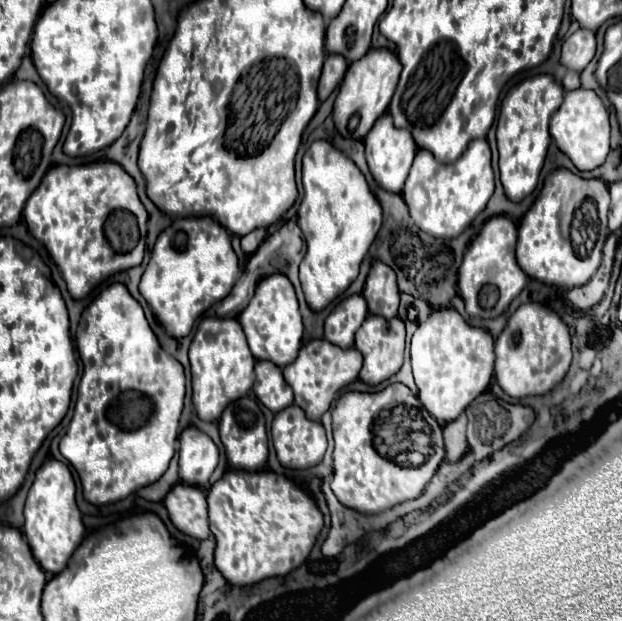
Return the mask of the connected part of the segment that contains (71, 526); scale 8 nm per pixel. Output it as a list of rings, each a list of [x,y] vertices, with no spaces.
[[[46,460],[34,478],[34,484],[28,492],[26,498],[26,506],[24,506],[24,536],[34,552],[34,558],[38,560],[38,564],[48,570],[48,572],[62,572],[72,556],[72,552],[80,546],[82,538],[84,538],[84,524],[82,524],[82,514],[76,506],[74,500],[74,478],[68,470],[66,464],[62,464],[60,460]]]

